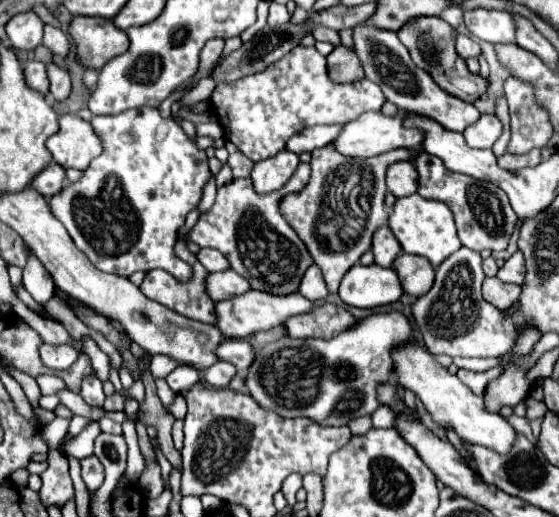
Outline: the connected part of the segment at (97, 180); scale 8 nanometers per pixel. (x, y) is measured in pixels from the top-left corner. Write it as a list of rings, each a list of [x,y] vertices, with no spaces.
[[[135,108],[115,116],[93,116],[93,130],[101,136],[103,154],[91,160],[83,178],[75,184],[69,184],[59,194],[51,198],[53,216],[65,226],[75,246],[103,272],[117,276],[131,276],[137,270],[167,270],[177,280],[185,282],[193,274],[189,264],[179,260],[173,252],[179,230],[185,224],[185,216],[201,200],[201,188],[211,176],[207,166],[207,156],[187,138],[183,128],[175,120],[161,118],[157,108]]]

